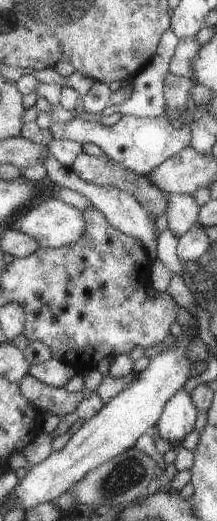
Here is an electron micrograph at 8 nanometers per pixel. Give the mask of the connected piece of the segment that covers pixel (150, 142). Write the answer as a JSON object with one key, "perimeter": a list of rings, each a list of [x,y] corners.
{"perimeter":[[[79,115],[67,122],[52,122],[50,128],[54,139],[92,142],[114,162],[128,170],[141,175],[148,175],[158,165],[178,154],[191,139],[191,124],[187,122],[183,127],[178,122],[171,121],[166,116],[156,118],[122,115],[120,120],[112,126],[99,122],[83,120]]]}

